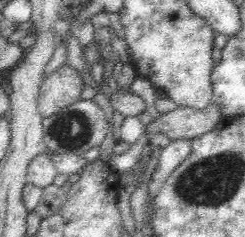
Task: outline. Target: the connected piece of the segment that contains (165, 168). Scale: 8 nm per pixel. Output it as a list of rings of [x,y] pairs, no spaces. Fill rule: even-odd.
[[[191,139],[171,140],[169,145],[161,148],[161,155],[154,172],[149,176],[147,187],[150,196],[158,194],[165,180],[176,167],[190,154]]]

